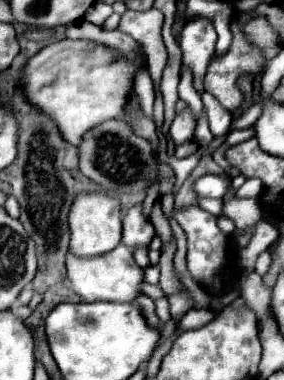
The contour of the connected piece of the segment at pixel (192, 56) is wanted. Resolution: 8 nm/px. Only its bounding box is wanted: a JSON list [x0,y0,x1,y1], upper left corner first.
[180,16,216,94]

